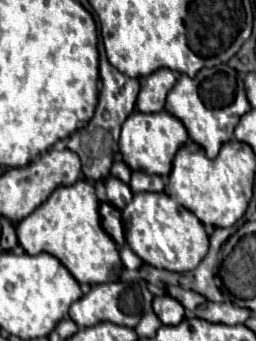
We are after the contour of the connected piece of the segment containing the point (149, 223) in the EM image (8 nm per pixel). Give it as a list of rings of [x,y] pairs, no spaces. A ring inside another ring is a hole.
[[[137,171],[131,175],[129,187],[135,195],[123,209],[123,223],[125,223],[125,239],[131,251],[139,255],[147,265],[159,269],[177,271],[177,273],[195,269],[209,249],[209,237],[201,221],[191,211],[181,207],[177,201],[173,201],[167,193],[161,193],[165,185],[159,175],[147,175]]]

